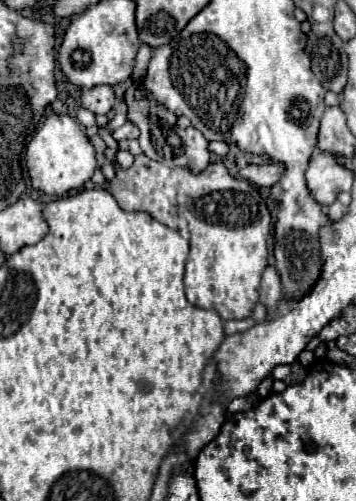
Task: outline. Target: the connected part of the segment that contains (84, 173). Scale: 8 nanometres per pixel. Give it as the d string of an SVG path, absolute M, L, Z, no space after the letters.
M51 113L43 127L35 133L33 141L27 145L27 171L31 185L49 195L65 195L69 191L79 191L97 167L95 147L83 133L81 125L69 115Z

